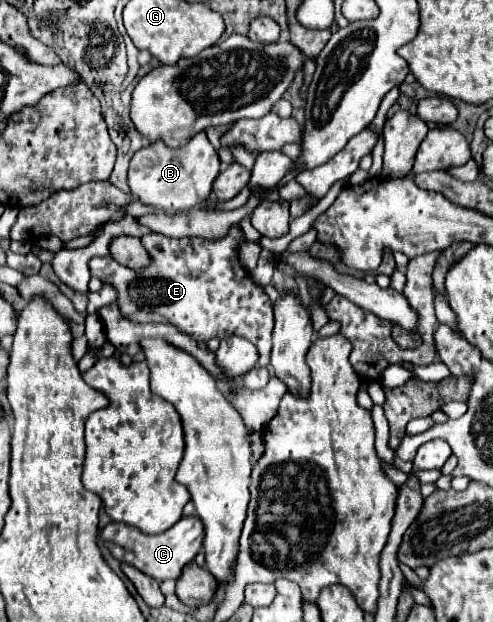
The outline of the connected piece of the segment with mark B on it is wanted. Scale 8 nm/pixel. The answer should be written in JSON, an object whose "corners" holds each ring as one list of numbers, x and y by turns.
{"corners":[[198,132,184,148,168,148,162,140,156,140,156,144,140,148,132,156,128,184,132,194,138,196,140,202,160,210,178,212,190,210,208,200,218,172,220,172,218,152,210,144,208,136,204,132]]}

